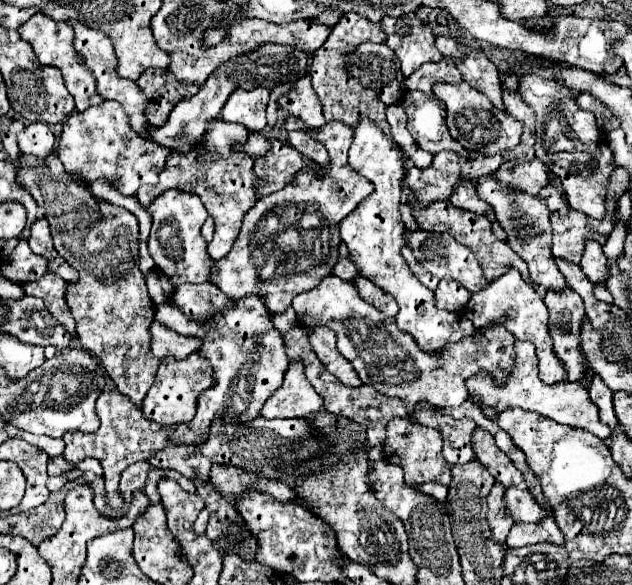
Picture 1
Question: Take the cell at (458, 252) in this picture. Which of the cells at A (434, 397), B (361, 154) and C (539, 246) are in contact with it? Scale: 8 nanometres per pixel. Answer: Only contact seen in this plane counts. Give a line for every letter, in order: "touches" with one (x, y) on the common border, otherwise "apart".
A: apart
B: touches (403, 236)
C: apart

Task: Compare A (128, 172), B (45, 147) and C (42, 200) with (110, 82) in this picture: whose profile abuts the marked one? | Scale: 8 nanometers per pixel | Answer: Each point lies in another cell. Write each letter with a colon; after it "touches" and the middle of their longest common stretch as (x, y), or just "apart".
A: touches (127, 117)
B: apart
C: apart

